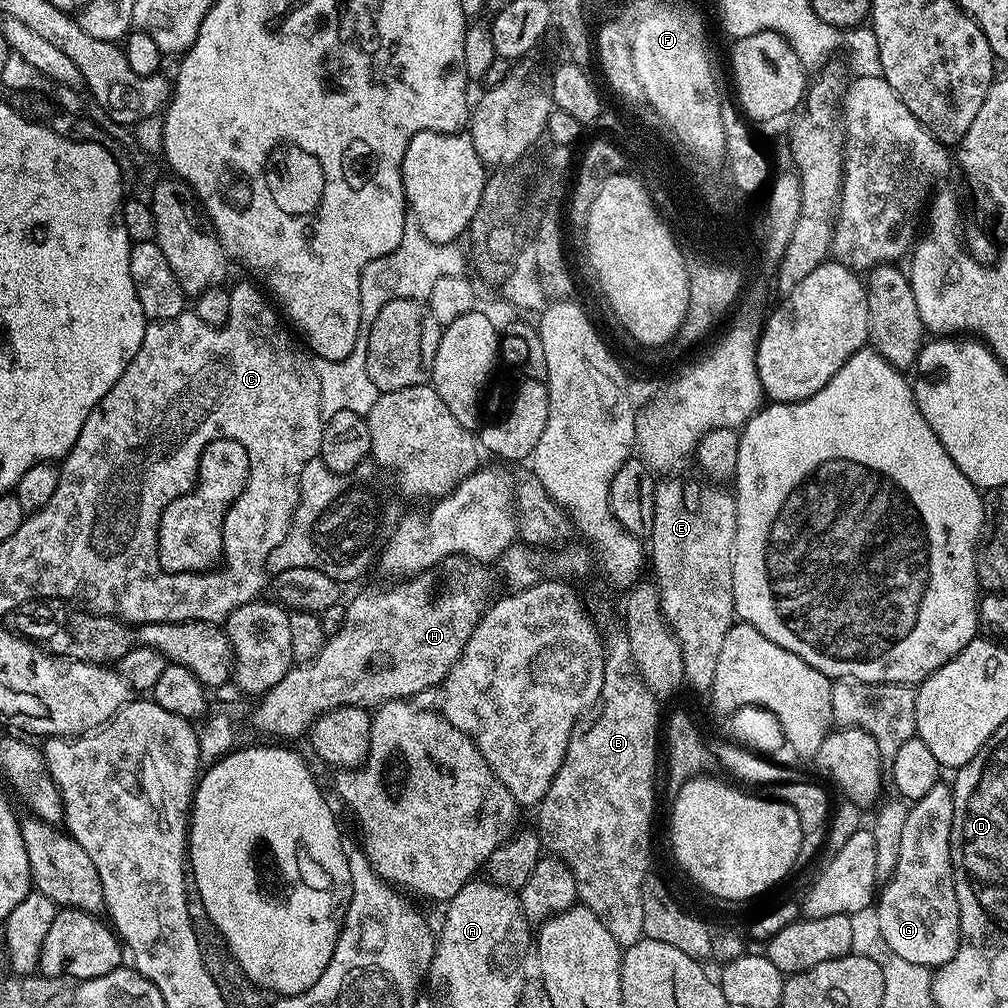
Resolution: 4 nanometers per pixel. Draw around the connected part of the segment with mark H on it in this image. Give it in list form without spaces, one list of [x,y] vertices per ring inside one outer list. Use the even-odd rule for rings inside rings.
[[[448,556],[442,562],[438,562],[433,568],[425,568],[422,572],[417,572],[415,576],[409,576],[401,579],[399,582],[392,582],[389,588],[372,588],[369,592],[360,592],[352,601],[347,601],[344,610],[344,621],[342,626],[333,636],[327,637],[322,646],[322,650],[318,654],[318,658],[314,658],[308,664],[296,664],[288,671],[286,678],[282,678],[282,682],[278,682],[278,686],[274,686],[259,699],[256,709],[252,712],[252,724],[260,732],[265,732],[268,736],[277,736],[277,741],[292,742],[288,740],[296,740],[300,735],[307,733],[311,729],[312,724],[322,714],[326,714],[335,708],[345,708],[346,706],[354,706],[355,708],[375,709],[381,704],[385,704],[388,700],[403,700],[405,698],[416,698],[419,692],[424,692],[427,688],[443,685],[448,672],[454,666],[454,662],[458,662],[458,658],[462,654],[462,650],[466,646],[466,642],[470,638],[470,634],[476,629],[476,623],[480,621],[486,609],[489,607],[490,599],[488,595],[492,592],[492,576],[488,573],[489,569],[485,565],[477,564],[475,560],[469,560],[467,556]]]

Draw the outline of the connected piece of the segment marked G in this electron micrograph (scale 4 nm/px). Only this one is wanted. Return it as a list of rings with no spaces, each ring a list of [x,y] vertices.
[[[941,782],[926,794],[926,798],[915,801],[908,809],[906,826],[902,830],[902,846],[898,849],[898,866],[892,871],[892,877],[883,881],[874,907],[877,910],[881,927],[880,940],[898,958],[906,958],[923,968],[935,970],[948,964],[960,945],[960,911],[952,873],[952,843],[950,830],[954,822],[954,798],[951,787]]]

